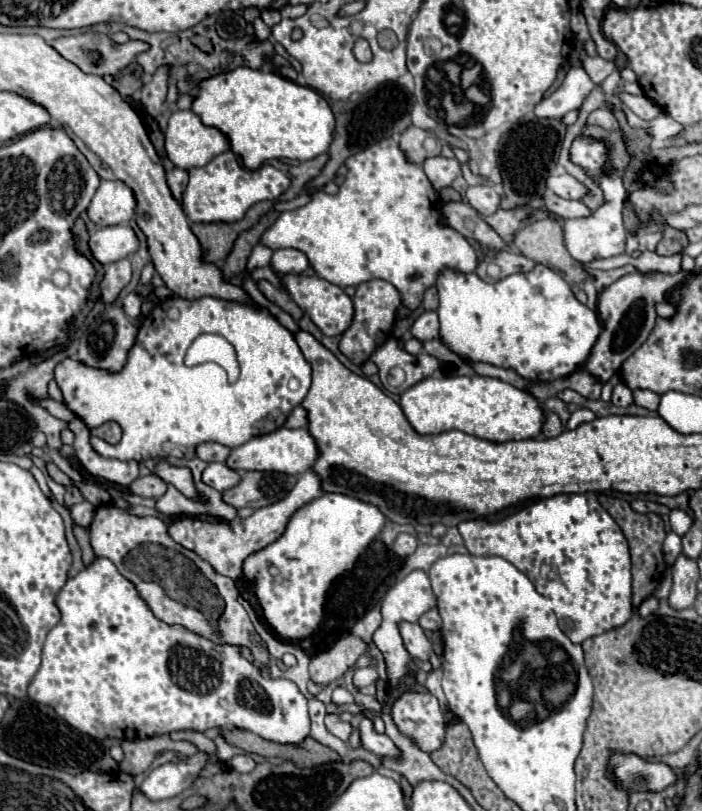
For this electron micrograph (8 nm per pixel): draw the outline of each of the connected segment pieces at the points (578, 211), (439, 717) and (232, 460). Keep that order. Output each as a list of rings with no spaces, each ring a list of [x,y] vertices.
[[[545,194],[545,204],[551,212],[555,212],[557,216],[561,218],[585,218],[585,216],[591,216],[591,210],[579,202],[579,200],[565,200],[557,194]]]
[[[407,692],[393,704],[391,714],[399,730],[413,738],[421,750],[433,752],[443,746],[445,718],[435,696]]]
[[[279,428],[275,432],[255,436],[247,444],[233,448],[227,458],[227,466],[235,468],[235,470],[269,470],[269,472],[303,474],[303,472],[311,470],[317,454],[319,454],[317,442],[315,442],[315,438],[311,438],[307,428],[297,428],[297,430]]]

